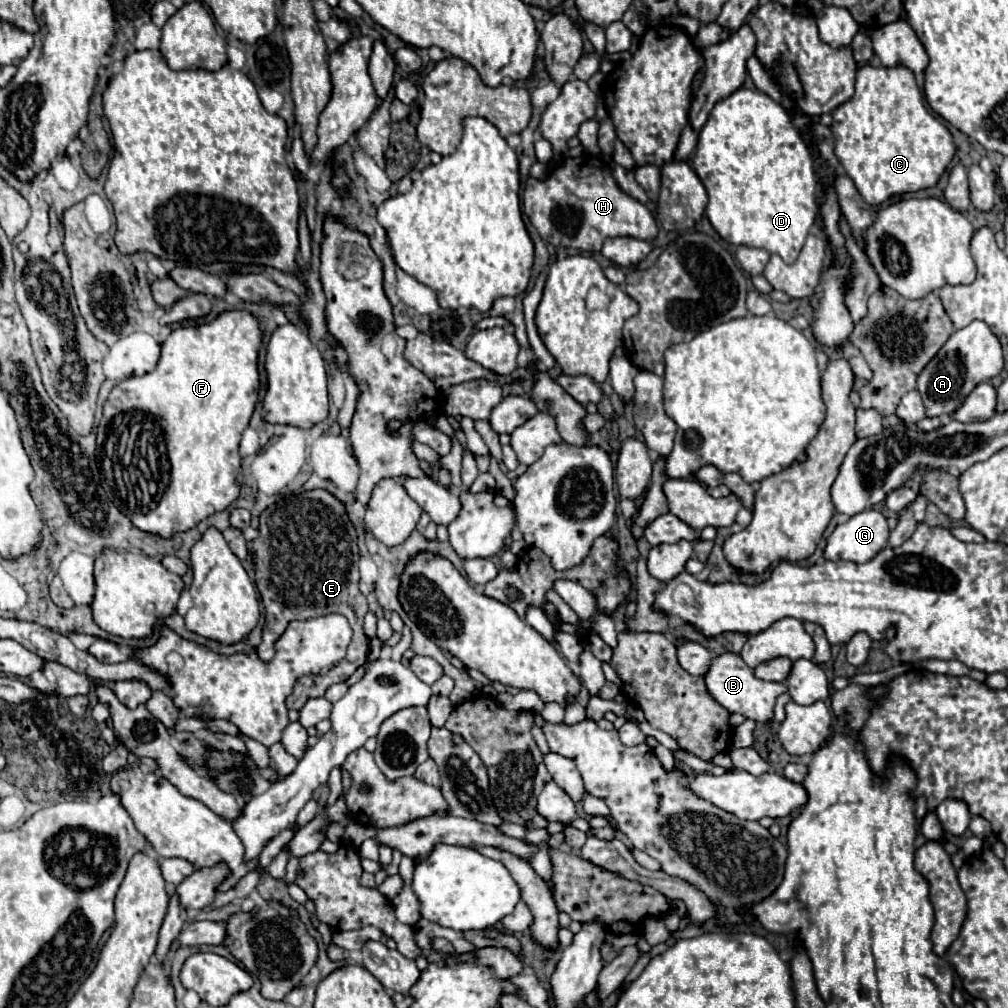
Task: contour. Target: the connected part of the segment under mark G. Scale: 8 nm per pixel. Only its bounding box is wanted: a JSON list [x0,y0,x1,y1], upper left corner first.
[823,509,889,563]

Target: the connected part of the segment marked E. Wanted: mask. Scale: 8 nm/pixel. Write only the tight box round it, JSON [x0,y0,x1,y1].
[253,489,369,709]

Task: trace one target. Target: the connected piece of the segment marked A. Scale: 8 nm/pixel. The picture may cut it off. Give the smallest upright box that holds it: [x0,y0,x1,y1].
[917,321,1003,417]

